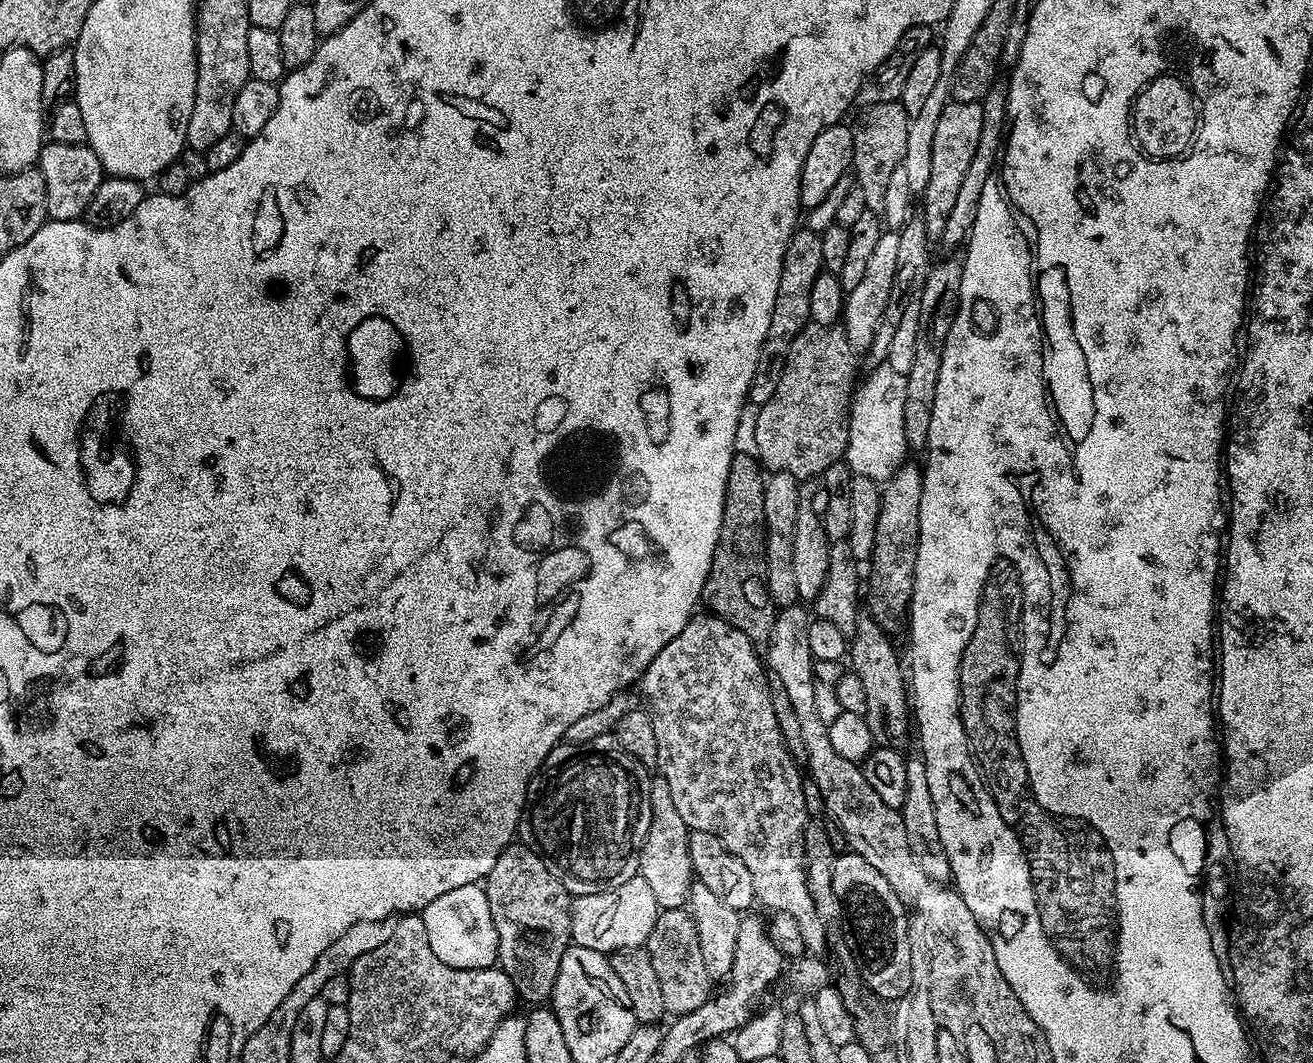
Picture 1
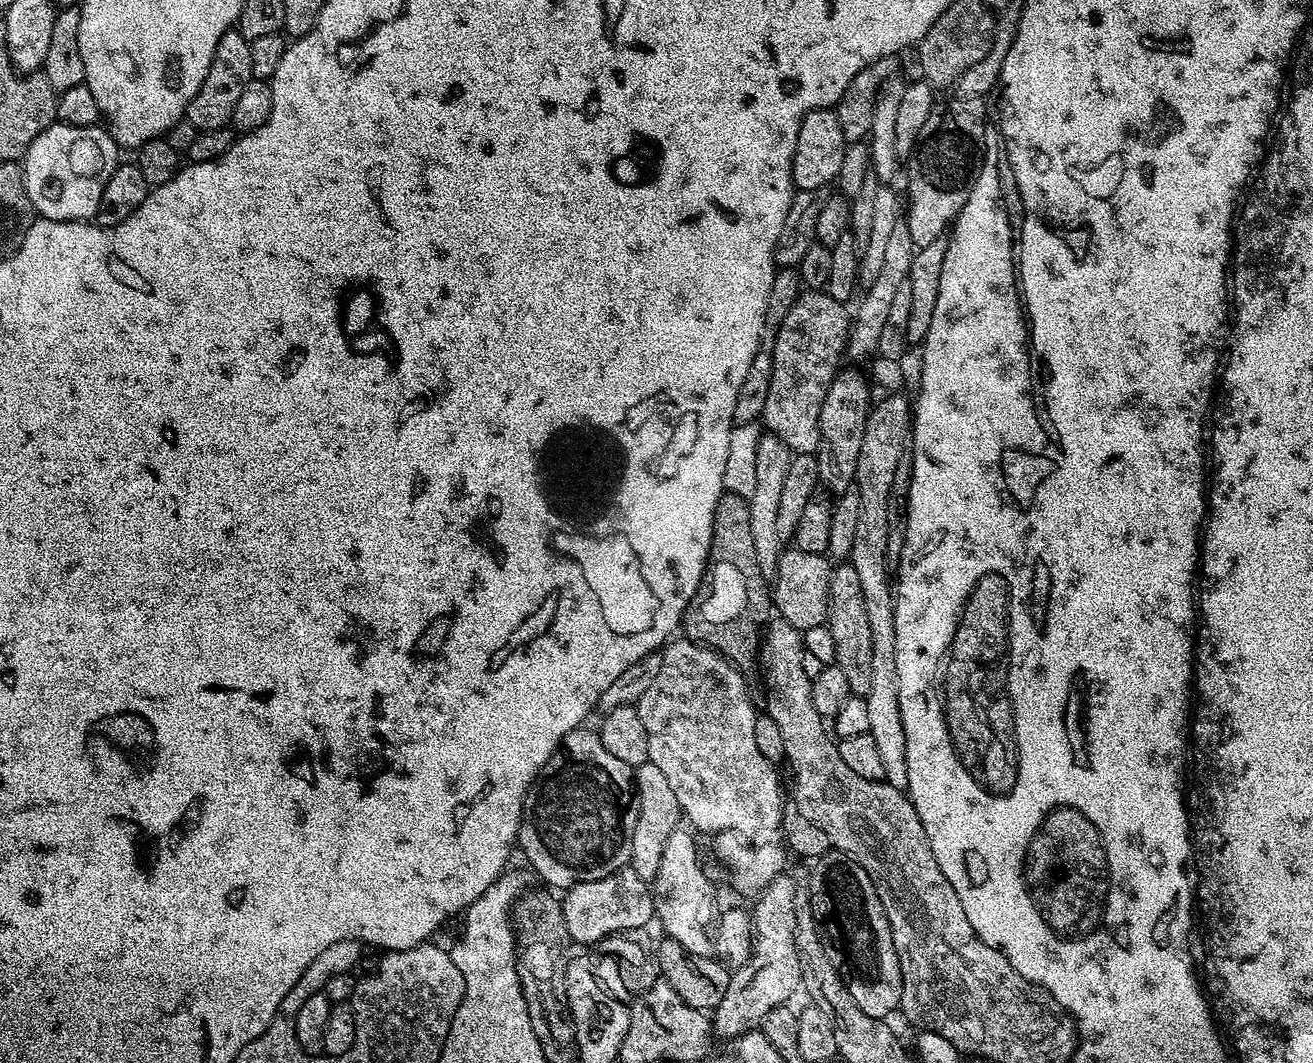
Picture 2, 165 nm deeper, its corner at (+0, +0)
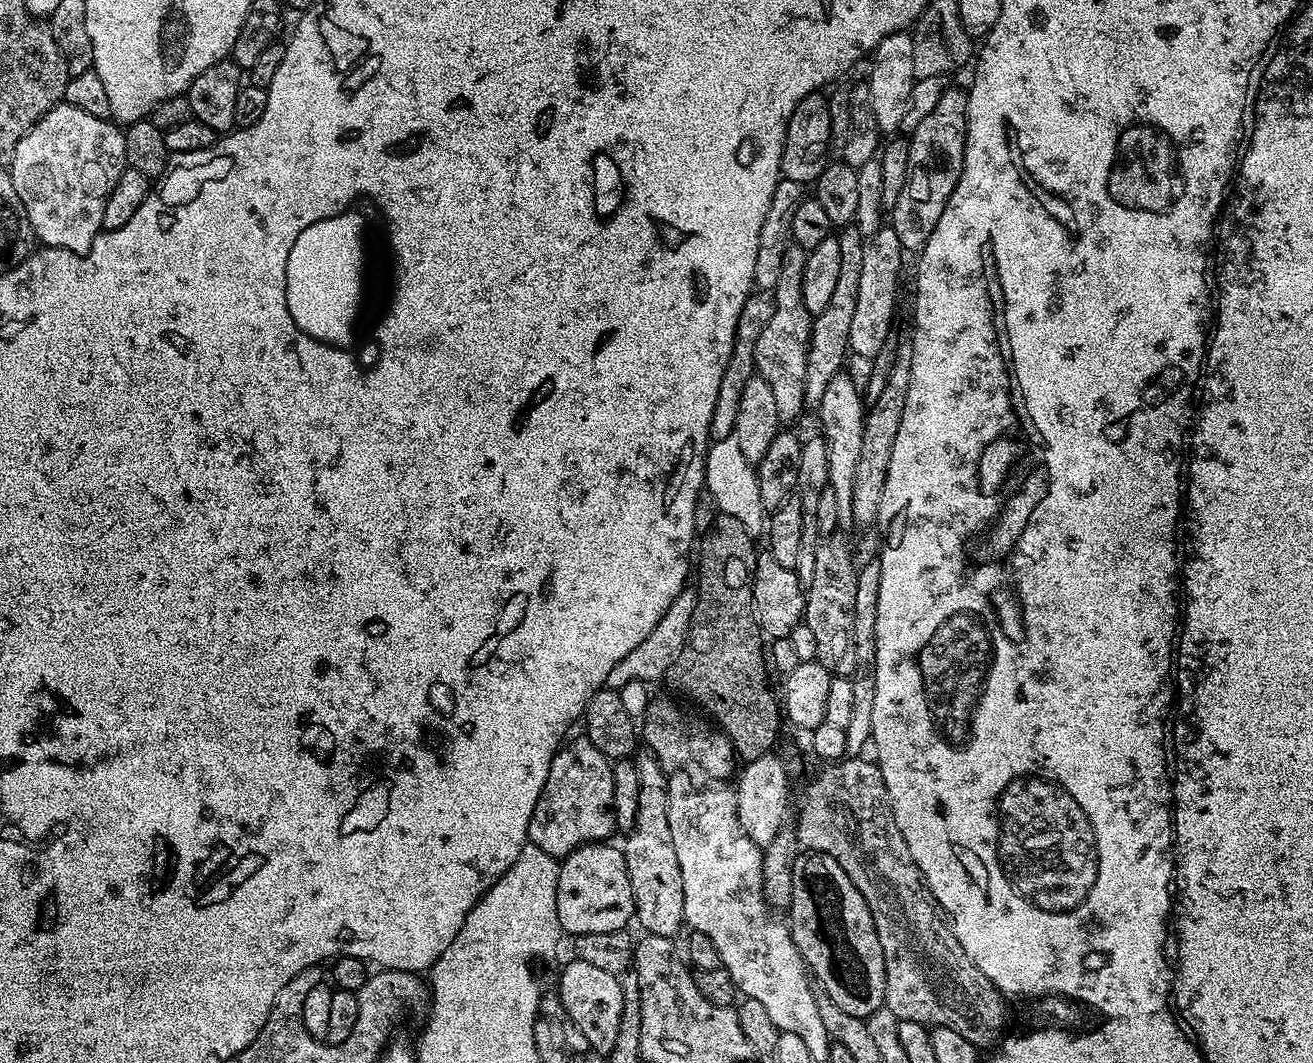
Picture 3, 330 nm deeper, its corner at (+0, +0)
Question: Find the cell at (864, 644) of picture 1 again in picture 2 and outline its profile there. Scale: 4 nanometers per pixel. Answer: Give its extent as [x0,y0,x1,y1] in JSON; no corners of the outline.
[826,562,870,696]

